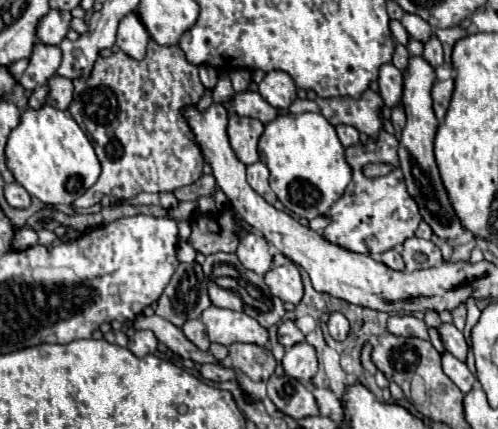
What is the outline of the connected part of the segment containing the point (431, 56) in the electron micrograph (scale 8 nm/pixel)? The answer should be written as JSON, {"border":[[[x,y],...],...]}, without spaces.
{"border":[[[431,34],[431,38],[425,42],[425,52],[423,58],[431,64],[431,66],[441,66],[443,64],[443,48],[441,42],[435,34]]]}

